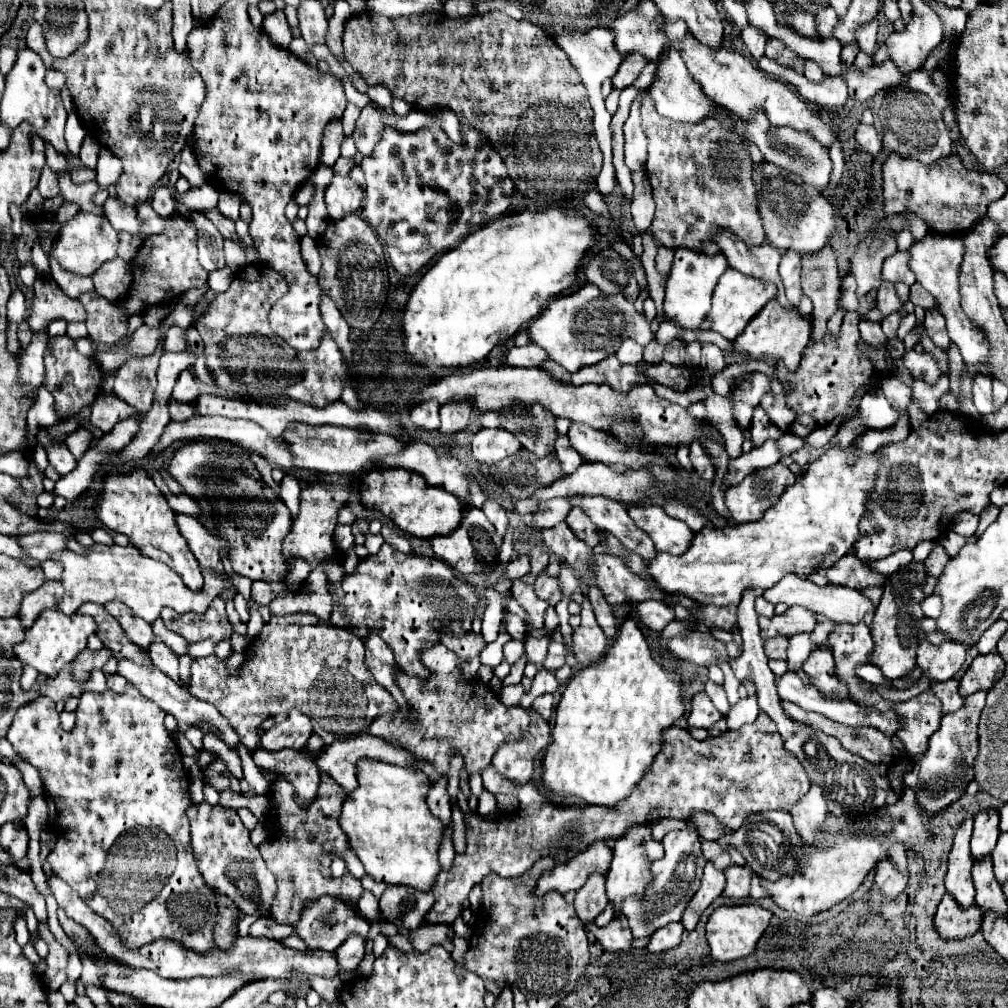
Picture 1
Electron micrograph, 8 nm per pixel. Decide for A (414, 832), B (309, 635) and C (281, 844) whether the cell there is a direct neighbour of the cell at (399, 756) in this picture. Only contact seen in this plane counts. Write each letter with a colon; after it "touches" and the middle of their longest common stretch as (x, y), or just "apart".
A: touches (376, 759)
B: touches (352, 736)
C: touches (336, 782)

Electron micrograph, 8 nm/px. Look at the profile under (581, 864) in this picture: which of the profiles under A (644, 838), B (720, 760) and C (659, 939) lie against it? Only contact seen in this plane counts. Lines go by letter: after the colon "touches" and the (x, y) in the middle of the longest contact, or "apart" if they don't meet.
A: touches (610, 863)
B: touches (581, 851)
C: apart

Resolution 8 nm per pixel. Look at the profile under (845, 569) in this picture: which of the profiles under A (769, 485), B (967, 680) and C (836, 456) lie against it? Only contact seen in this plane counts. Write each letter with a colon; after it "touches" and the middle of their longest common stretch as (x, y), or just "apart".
A: apart
B: apart
C: touches (838, 559)

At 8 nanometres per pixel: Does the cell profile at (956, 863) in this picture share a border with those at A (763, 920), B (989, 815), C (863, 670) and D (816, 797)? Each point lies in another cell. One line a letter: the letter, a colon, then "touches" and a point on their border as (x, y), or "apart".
A: apart
B: touches (970, 840)
C: apart
D: apart

